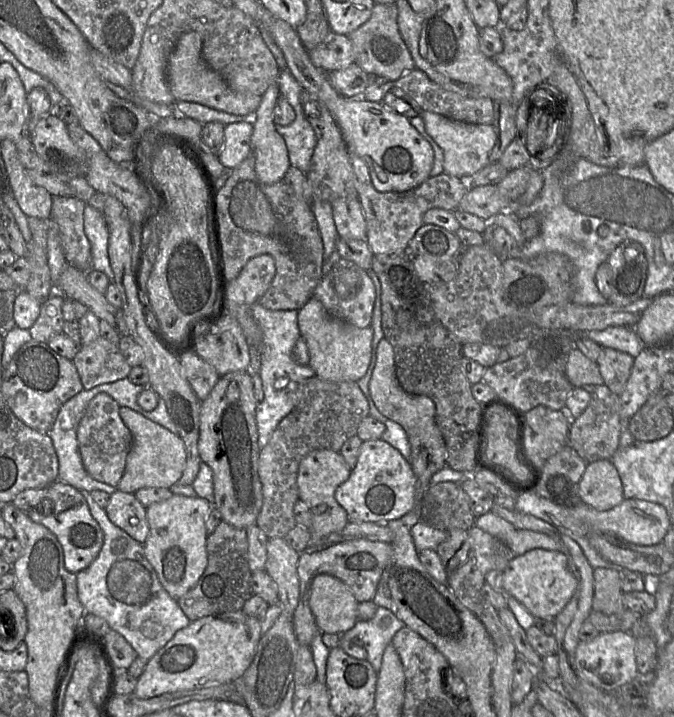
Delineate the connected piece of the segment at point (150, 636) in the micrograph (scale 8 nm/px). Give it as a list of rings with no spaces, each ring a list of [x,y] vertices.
[[[80,490],[93,518],[104,533],[103,546],[96,559],[76,574],[77,593],[86,615],[94,614],[107,621],[136,651],[137,656],[150,660],[170,641],[176,632],[191,621],[161,585],[157,573],[147,560],[144,545],[113,524],[104,508],[93,500],[91,493]]]

